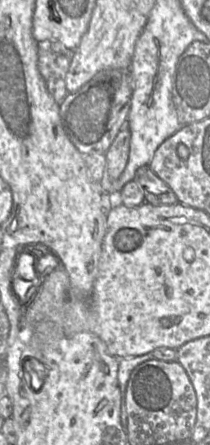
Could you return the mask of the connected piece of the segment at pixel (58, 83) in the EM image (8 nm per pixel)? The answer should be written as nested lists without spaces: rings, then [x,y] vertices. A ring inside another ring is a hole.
[[[40,44],[38,50],[38,69],[45,80],[49,93],[58,105],[69,94],[65,83],[69,66],[70,57],[53,53],[46,45]]]

